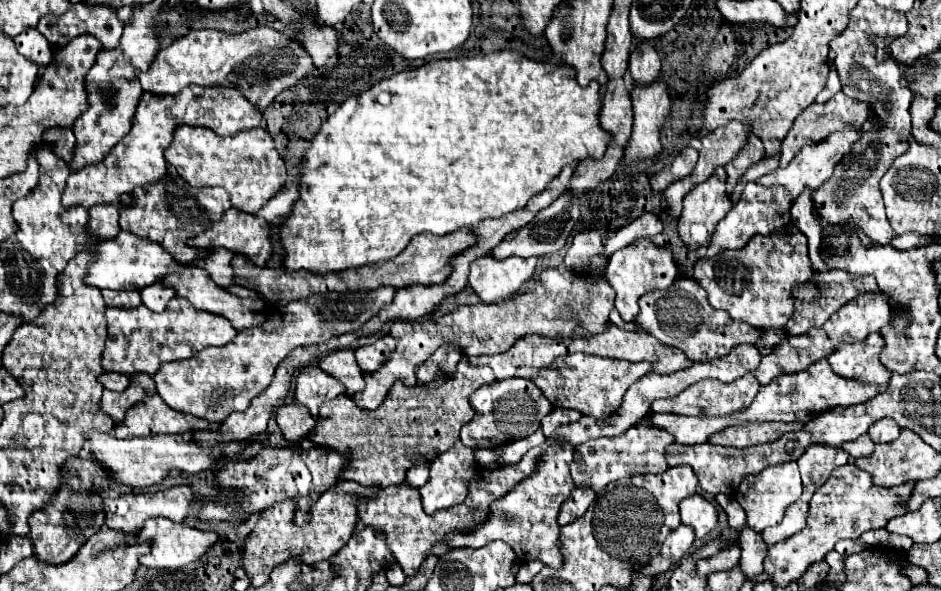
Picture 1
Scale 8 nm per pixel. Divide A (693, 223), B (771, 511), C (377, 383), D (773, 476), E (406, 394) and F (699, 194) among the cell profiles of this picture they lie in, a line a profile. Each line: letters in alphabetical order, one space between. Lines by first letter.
A F
B D
C
E

